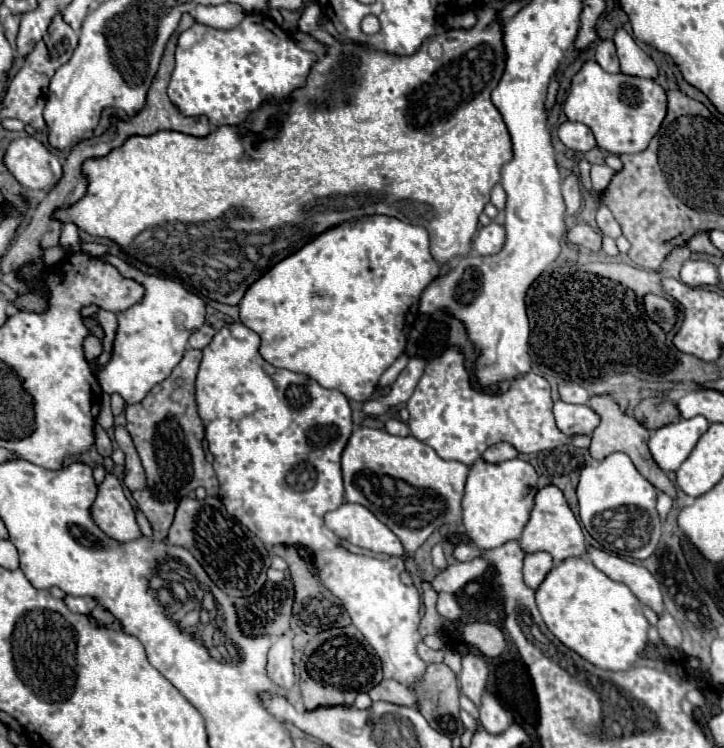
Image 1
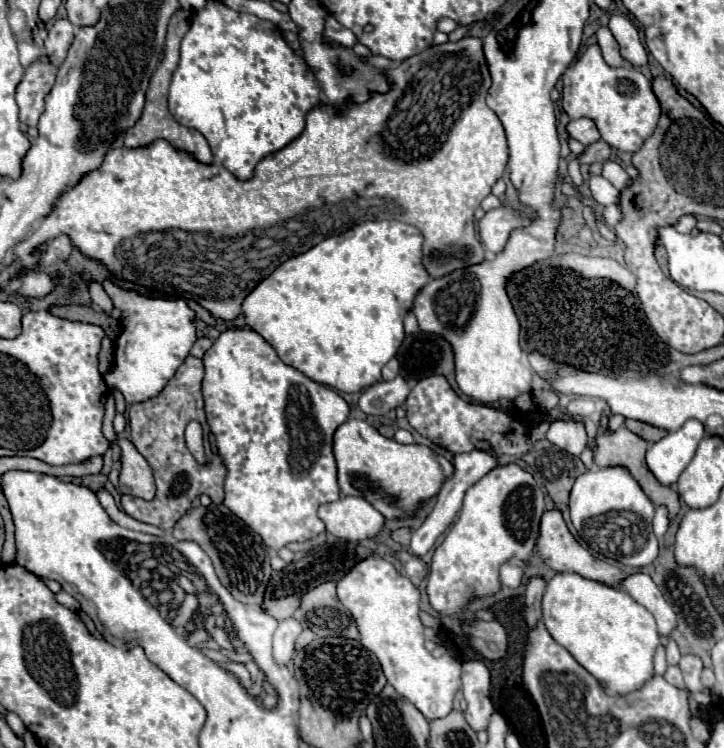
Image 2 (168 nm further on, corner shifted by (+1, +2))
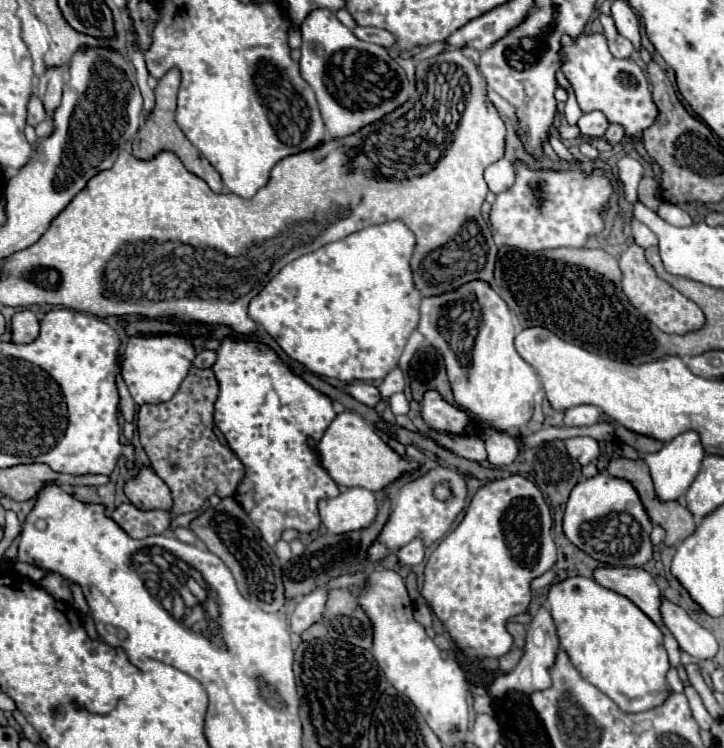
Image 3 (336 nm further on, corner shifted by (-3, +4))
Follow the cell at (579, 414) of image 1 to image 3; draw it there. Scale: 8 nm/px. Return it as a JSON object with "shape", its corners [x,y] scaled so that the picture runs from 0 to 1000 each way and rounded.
{"shape":[[[793,584],[793,587],[782,587],[782,600],[787,606],[790,614],[796,614],[804,624],[823,619],[826,608],[829,608],[829,598],[826,590],[818,584]]]}

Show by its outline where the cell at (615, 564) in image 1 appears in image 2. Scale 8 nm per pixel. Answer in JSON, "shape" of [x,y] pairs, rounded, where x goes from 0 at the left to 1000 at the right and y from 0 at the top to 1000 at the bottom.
{"shape":[[[873,766],[856,779],[856,785],[903,822],[912,849],[928,846],[928,841],[934,838],[934,822],[898,769]]]}

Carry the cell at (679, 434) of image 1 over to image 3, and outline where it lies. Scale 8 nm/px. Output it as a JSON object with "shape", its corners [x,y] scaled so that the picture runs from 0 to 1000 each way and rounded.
{"shape":[[[948,576],[923,590],[912,603],[890,608],[890,616],[898,624],[898,635],[903,643],[906,664],[920,672],[920,670],[934,670],[939,662],[945,662],[967,630],[970,614],[972,614],[972,600],[961,576]]]}

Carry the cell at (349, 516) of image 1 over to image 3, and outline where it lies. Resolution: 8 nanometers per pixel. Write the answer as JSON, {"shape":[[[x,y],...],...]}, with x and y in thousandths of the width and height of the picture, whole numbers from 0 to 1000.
{"shape":[[[483,651],[467,664],[439,672],[442,694],[456,713],[481,713],[508,705],[522,683],[519,664],[503,651]]]}

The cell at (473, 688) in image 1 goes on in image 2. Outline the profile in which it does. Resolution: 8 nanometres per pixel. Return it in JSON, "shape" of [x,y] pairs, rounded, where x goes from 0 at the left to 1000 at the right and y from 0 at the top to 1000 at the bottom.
{"shape":[[[649,881],[638,886],[638,926],[646,940],[641,959],[649,972],[655,977],[671,975],[682,943],[677,937],[677,897],[666,884]]]}

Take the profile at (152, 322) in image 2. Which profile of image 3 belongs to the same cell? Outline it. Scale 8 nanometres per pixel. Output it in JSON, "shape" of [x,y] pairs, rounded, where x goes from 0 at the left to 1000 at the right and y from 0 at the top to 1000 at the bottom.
{"shape":[[[221,448],[221,451],[180,451],[171,467],[171,485],[169,485],[169,504],[180,520],[182,533],[191,541],[199,539],[227,539],[240,531],[249,512],[260,501],[265,483],[271,477],[265,461],[257,459],[254,451],[246,448]]]}

